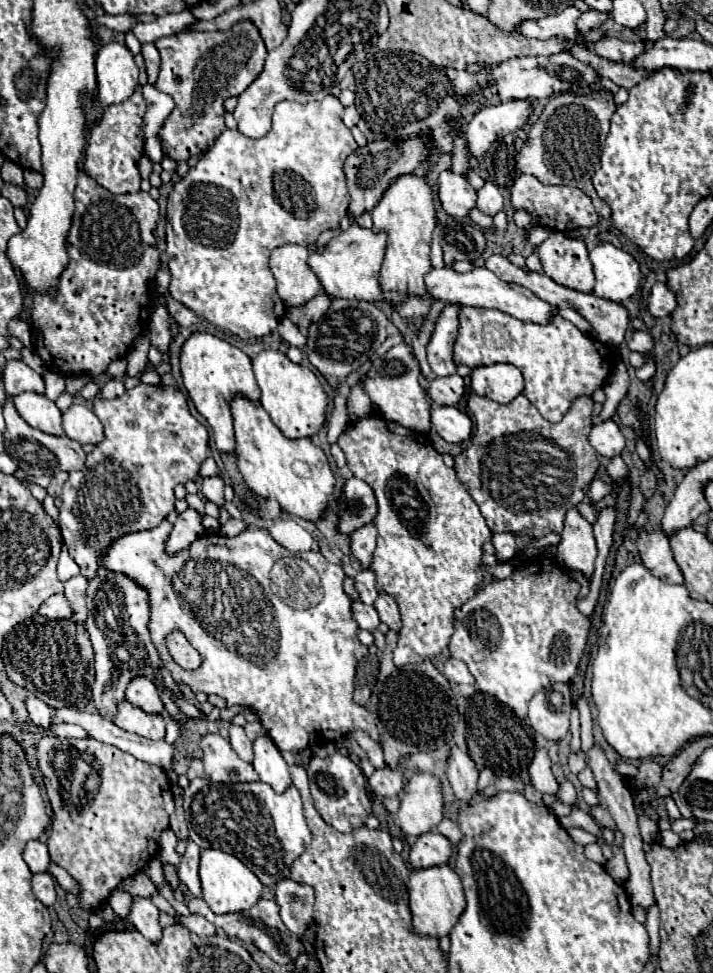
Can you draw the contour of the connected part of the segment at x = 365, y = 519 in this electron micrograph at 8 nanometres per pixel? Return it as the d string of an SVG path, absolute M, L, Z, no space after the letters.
M349 477L343 485L343 497L345 499L337 499L337 531L341 535L351 535L357 529L373 523L377 515L377 499L365 481Z

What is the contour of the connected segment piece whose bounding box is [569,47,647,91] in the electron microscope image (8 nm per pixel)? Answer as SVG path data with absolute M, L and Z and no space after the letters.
M575 47L575 51L569 51L569 53L575 55L577 59L581 59L583 63L591 63L591 67L595 67L601 75L609 77L615 85L625 87L627 91L647 77L647 75L643 75L643 71L635 71L633 67L627 67L625 63L599 59L597 55L591 55L589 51L583 51L583 47Z

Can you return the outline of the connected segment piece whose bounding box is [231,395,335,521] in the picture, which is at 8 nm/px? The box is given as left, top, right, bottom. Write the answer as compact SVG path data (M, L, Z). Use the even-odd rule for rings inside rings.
M235 395L231 399L231 415L235 427L235 459L245 485L261 497L275 497L279 505L297 517L317 521L325 511L335 485L325 453L311 439L287 439L263 411L261 403ZM297 465L305 469L295 469Z

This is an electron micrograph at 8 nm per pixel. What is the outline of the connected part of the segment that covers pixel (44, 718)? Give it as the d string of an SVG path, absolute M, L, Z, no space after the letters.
M29 695L27 701L25 701L25 705L27 705L29 717L31 717L31 721L35 725L41 725L41 727L49 727L51 725L51 709L41 699Z

